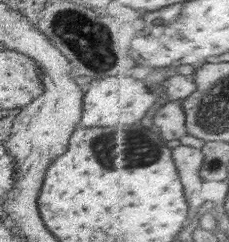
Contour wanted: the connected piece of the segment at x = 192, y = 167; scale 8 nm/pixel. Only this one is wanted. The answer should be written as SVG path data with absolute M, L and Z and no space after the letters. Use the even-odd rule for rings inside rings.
M180 145L173 149L175 154L175 163L179 165L179 173L183 177L185 187L187 189L187 197L191 201L191 205L197 209L205 203L205 199L199 195L203 189L203 179L201 175L201 167L205 163L205 153L202 148L193 148L187 145Z

